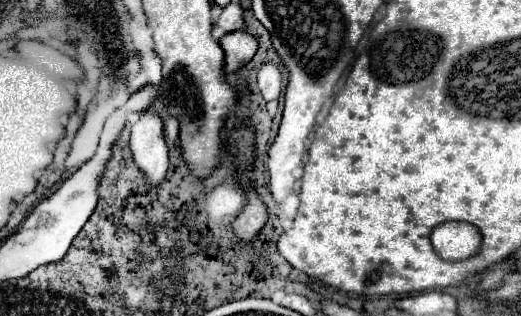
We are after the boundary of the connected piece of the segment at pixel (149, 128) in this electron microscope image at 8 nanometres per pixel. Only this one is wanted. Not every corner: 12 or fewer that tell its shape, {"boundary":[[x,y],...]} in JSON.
{"boundary":[[143,112],[131,128],[131,154],[157,188],[169,158],[161,118]]}

